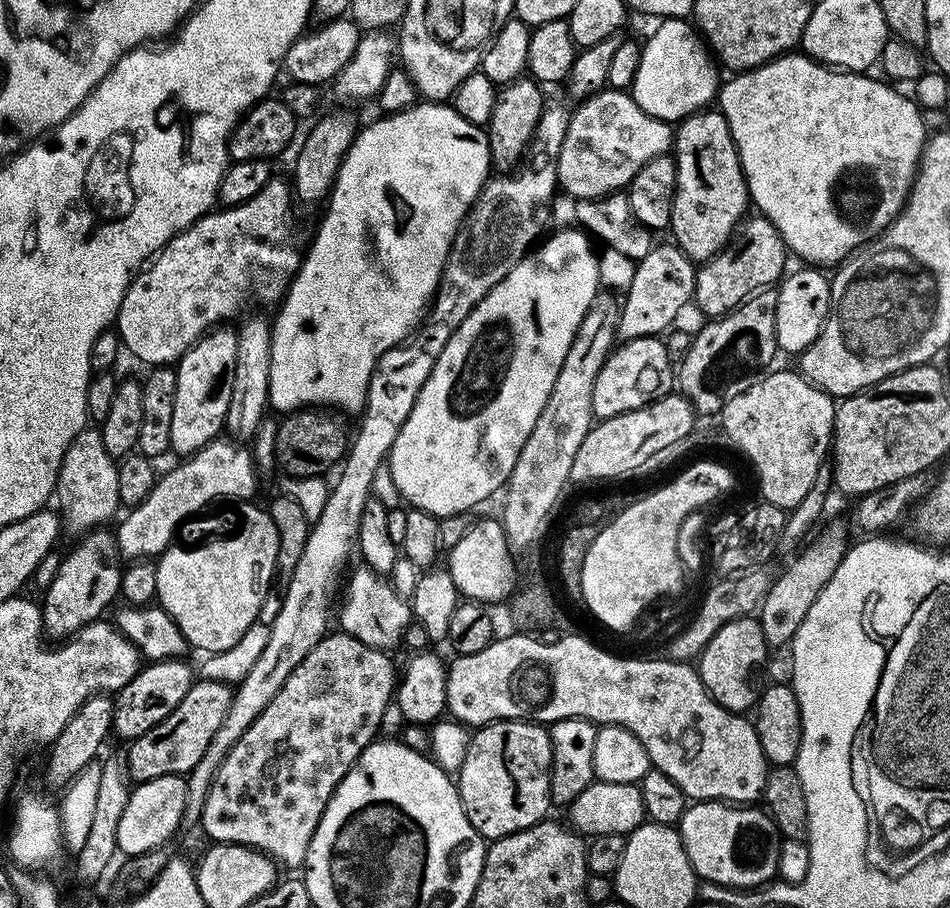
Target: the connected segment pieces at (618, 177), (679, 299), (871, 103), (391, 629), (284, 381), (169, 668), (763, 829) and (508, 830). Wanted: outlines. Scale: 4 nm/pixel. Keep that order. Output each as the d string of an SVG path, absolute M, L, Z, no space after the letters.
M601 90L588 97L577 107L580 109L573 116L567 117L568 129L564 141L560 143L559 152L554 156L559 187L563 191L565 188L576 200L605 197L609 193L627 189L634 174L638 174L638 170L642 170L646 162L665 155L674 144L674 128L669 121L646 114L646 110L642 110L642 106L638 106L638 102L634 102L634 98L627 91L608 91Z
M675 243L653 246L636 264L633 281L623 295L616 326L619 339L626 341L667 333L673 327L671 324L679 318L680 311L693 299L697 271L697 265Z
M781 54L775 60L760 64L757 68L740 70L735 73L733 80L725 79L718 92L718 108L723 112L730 134L736 143L740 155L740 165L744 168L744 181L748 184L748 195L751 203L758 207L759 215L766 217L778 230L793 257L801 256L801 261L812 266L824 264L839 265L848 259L864 245L872 243L876 237L883 234L894 223L912 190L912 183L916 180L916 173L920 167L920 153L924 151L924 120L921 109L915 99L895 92L891 83L883 79L871 80L871 75L859 72L833 70L803 54Z
M359 566L352 572L348 580L348 593L344 596L344 605L340 608L339 627L347 636L358 638L358 642L366 642L366 646L381 650L392 650L392 647L404 636L408 623L413 623L413 607L405 601L390 585L381 573L373 568Z
M417 102L400 112L381 115L381 120L361 127L356 139L348 147L348 155L340 162L340 169L332 181L332 189L326 197L328 209L316 228L316 237L312 245L306 248L300 261L300 269L296 271L292 284L279 301L280 313L270 324L272 345L270 346L270 386L268 387L268 402L280 414L297 410L312 410L319 406L324 410L339 410L360 414L365 409L367 386L370 376L380 355L384 351L404 343L415 333L418 325L425 319L430 305L440 287L440 275L444 273L444 264L448 261L448 252L452 248L452 239L456 237L465 214L472 203L478 198L484 184L490 179L490 157L488 155L487 135L477 125L466 122L457 114L456 109L444 102Z
M187 659L157 660L141 667L136 677L120 689L118 699L113 710L112 729L124 742L137 740L146 730L158 726L162 718L166 718L186 698L186 690L190 690L194 683L194 668L187 664Z
M705 800L689 803L684 809L678 825L680 841L692 863L697 877L710 884L721 884L723 888L756 888L775 881L780 871L780 845L776 840L778 829L767 811L760 806L737 806L732 802Z
M498 720L475 729L458 773L466 818L488 842L539 824L549 815L551 775L552 743L547 727L526 720Z

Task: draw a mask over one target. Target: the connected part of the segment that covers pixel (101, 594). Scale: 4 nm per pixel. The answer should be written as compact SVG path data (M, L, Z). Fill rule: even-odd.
M93 530L82 536L73 546L72 553L65 555L58 568L54 582L43 593L42 611L44 613L44 631L49 637L71 638L87 626L97 623L108 607L113 607L112 599L120 596L120 577L122 575L122 557L116 545L115 535L108 530Z

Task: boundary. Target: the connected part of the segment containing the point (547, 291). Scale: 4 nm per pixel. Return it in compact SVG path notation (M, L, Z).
M568 228L565 232L556 232L548 241L545 239L539 247L529 251L523 260L519 260L514 266L514 270L510 270L510 274L506 274L506 278L502 278L502 282L498 282L498 286L491 288L486 294L486 298L482 298L482 302L478 302L478 306L474 306L474 310L470 310L470 314L466 314L462 326L458 326L458 330L454 330L454 334L446 342L442 354L438 358L438 362L434 362L434 370L430 370L430 378L427 378L417 394L413 409L410 410L409 417L406 418L404 425L398 432L397 440L386 460L387 467L392 467L392 480L396 483L397 490L409 500L410 503L408 504L413 509L420 509L437 518L456 516L459 512L464 512L467 508L482 503L487 496L494 495L496 491L499 493L507 484L508 477L512 475L519 454L523 450L523 444L531 435L535 423L538 422L538 418L546 406L551 388L554 386L559 370L563 366L563 360L575 340L576 332L602 288L599 276L600 257L597 249L592 249L593 241L588 232L577 231Z

